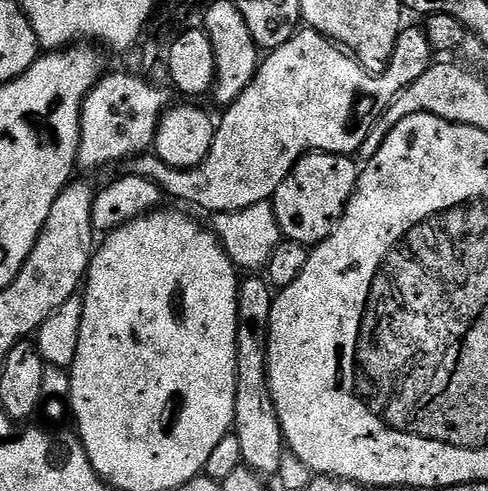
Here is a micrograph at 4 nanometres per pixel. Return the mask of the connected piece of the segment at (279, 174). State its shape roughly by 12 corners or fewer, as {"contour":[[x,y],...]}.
{"contour":[[297,30],[223,109],[210,154],[131,161],[165,197],[246,210],[310,152],[356,154],[434,63],[401,31],[385,72]]}

